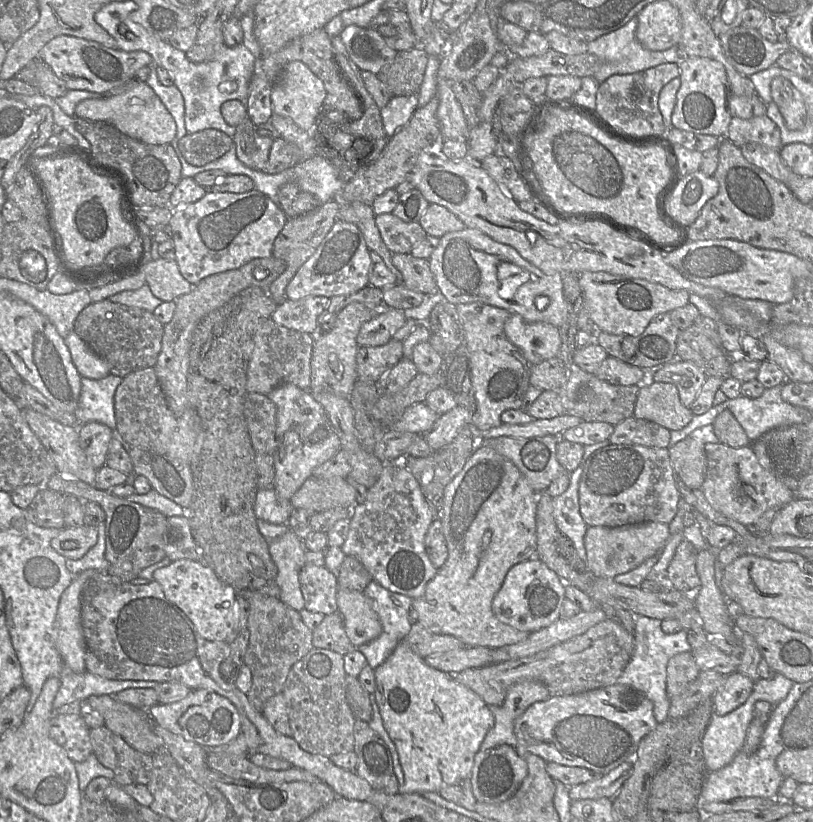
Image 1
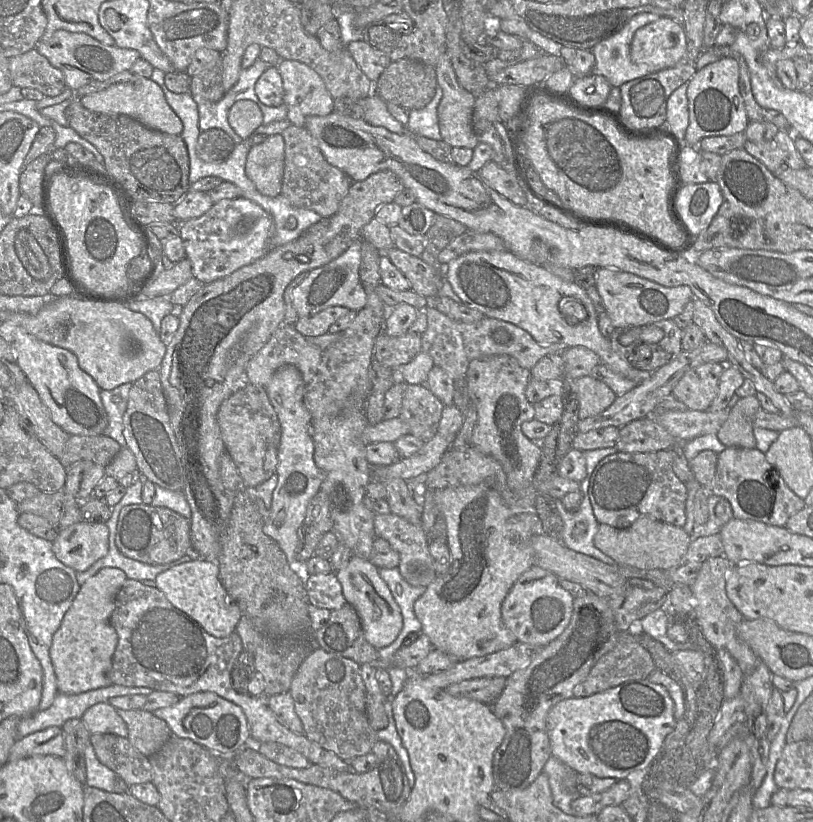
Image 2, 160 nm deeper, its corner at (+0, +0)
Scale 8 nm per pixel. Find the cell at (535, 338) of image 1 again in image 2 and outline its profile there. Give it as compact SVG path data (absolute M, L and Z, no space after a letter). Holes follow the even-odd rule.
M433 306L426 308L426 315L428 325L426 331L421 334L422 351L429 354L435 365L447 372L453 380L466 377L468 366L470 362L475 359L508 355L516 359L522 368L531 370L543 357L552 354L561 354L565 350L560 345L541 345L524 329L503 320L484 317L475 323L464 323L446 316Z

